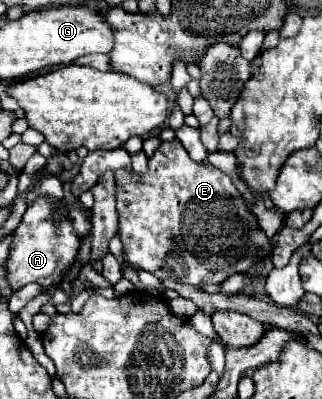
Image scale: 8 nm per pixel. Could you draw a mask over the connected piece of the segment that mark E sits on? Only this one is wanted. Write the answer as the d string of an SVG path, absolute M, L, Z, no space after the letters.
M178 139L170 141L170 143L162 143L154 157L150 157L148 161L148 171L138 175L134 171L116 171L116 209L118 209L118 215L120 215L120 229L118 229L118 237L124 245L124 257L128 263L144 269L144 271L150 271L152 275L156 275L158 279L172 279L172 281L178 281L178 283L190 283L190 285L208 285L208 283L214 283L214 285L220 285L222 281L226 281L230 275L234 273L246 273L250 271L262 257L264 249L268 247L268 237L264 235L264 231L258 227L258 217L248 209L246 201L242 199L240 191L234 187L232 179L222 173L220 169L216 169L214 165L210 165L208 161L204 163L194 163L186 149L182 147L182 143Z

